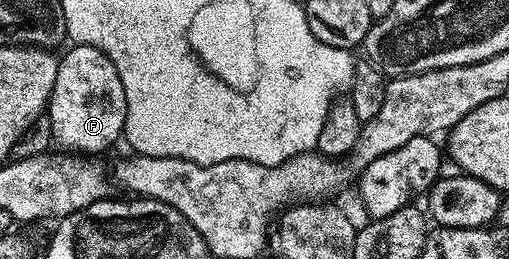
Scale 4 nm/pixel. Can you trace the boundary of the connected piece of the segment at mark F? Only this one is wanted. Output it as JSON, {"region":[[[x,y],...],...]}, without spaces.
{"region":[[[71,45],[68,48],[59,59],[57,81],[45,112],[45,117],[51,122],[52,140],[71,153],[107,151],[115,142],[120,142],[125,125],[127,106],[121,77],[117,77],[113,61],[109,61],[101,49],[93,49],[89,45]]]}

